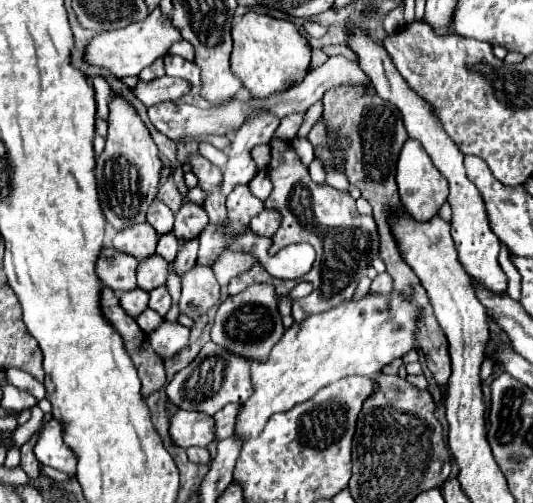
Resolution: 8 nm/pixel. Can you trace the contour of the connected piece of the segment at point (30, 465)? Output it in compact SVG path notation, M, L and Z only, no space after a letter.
M45 414L43 418L42 427L39 429L37 434L34 434L32 438L27 443L25 443L21 448L20 465L32 481L36 480L39 476L39 462L37 461L33 453L33 447L38 440L42 428L44 427L45 423L49 420L50 414Z

